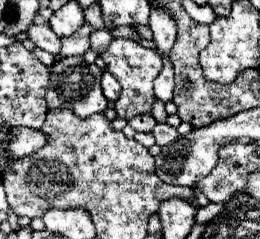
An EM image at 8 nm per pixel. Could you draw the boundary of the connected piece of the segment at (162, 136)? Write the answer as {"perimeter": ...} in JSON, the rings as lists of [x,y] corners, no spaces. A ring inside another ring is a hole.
{"perimeter":[[[156,124],[156,128],[152,130],[152,134],[154,134],[158,146],[166,146],[166,144],[170,144],[172,140],[176,140],[176,136],[178,136],[176,128],[172,128],[172,126],[168,126],[168,124]]]}

